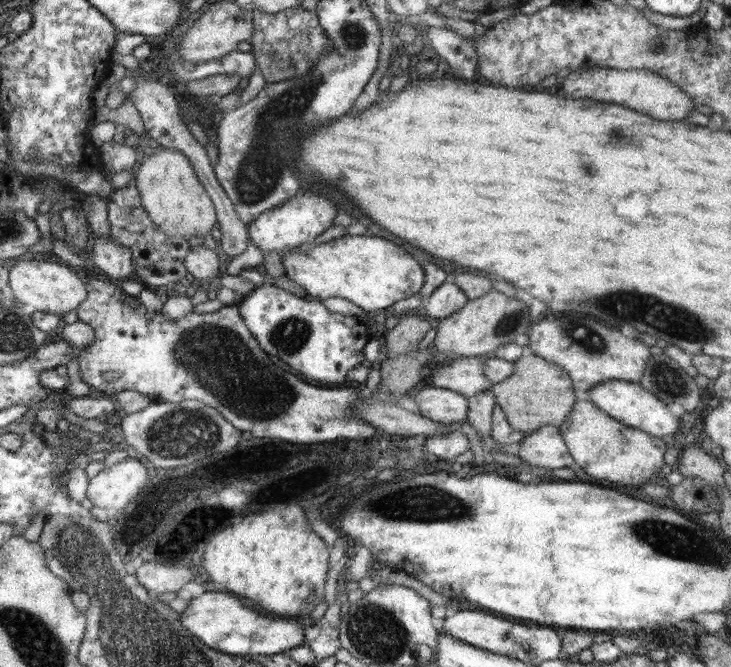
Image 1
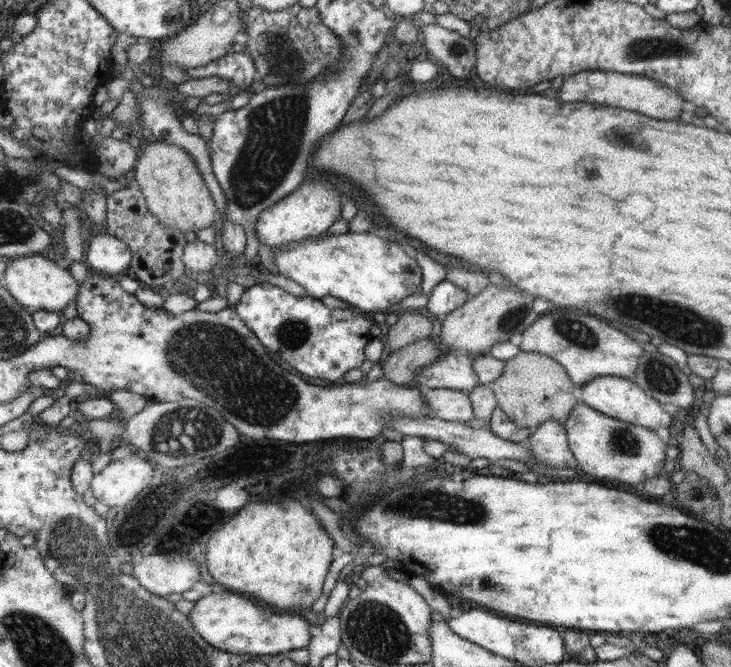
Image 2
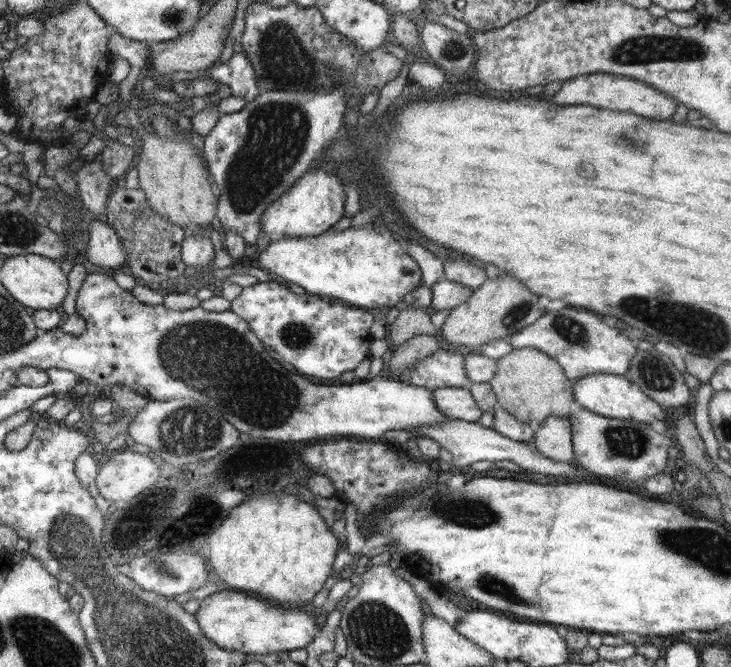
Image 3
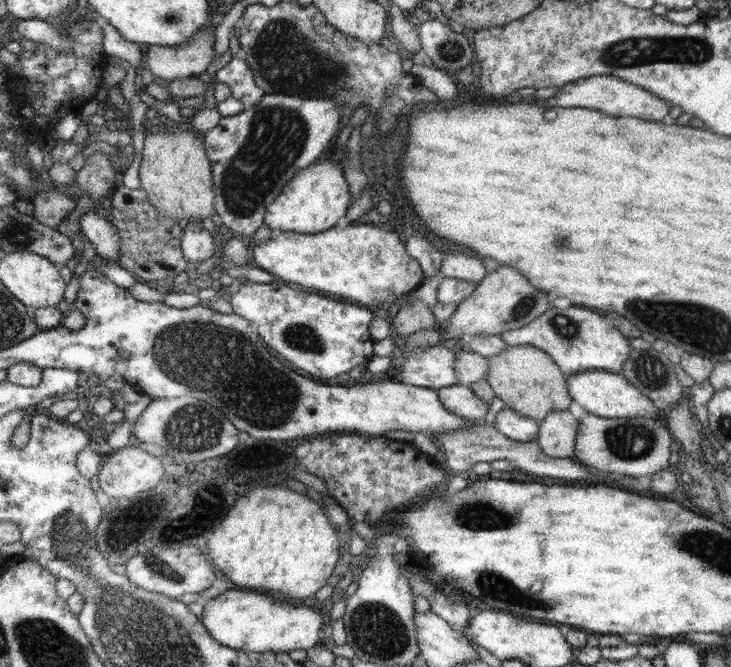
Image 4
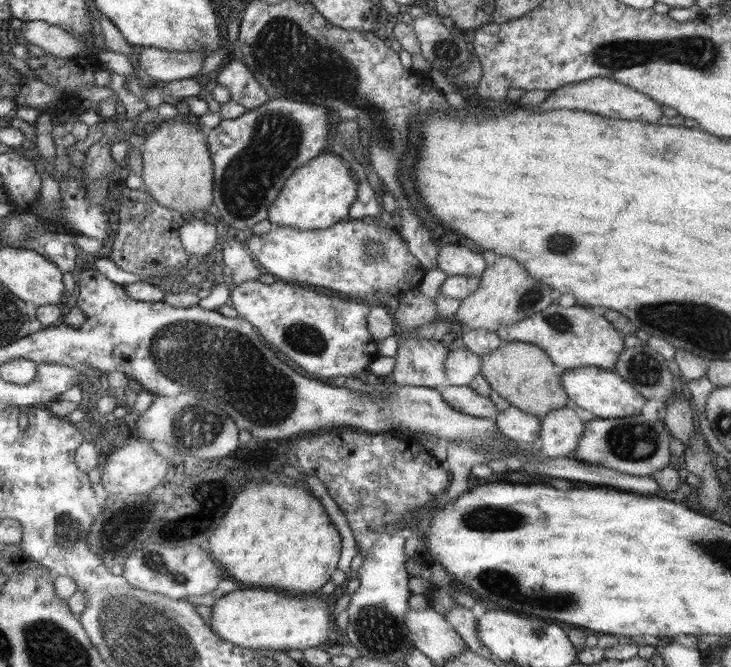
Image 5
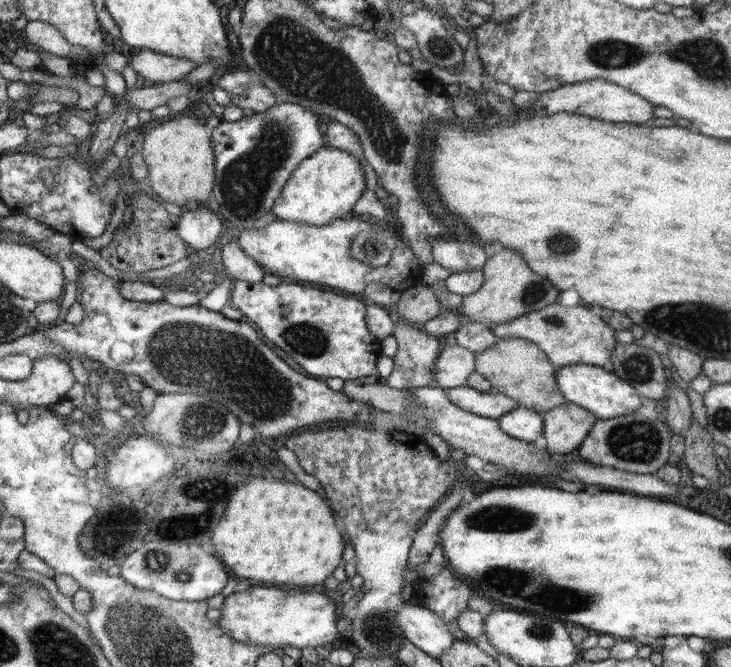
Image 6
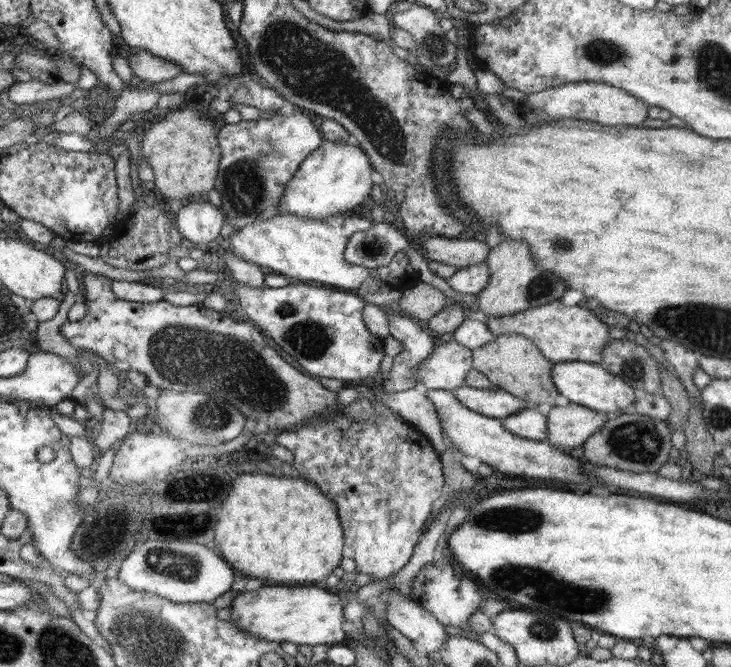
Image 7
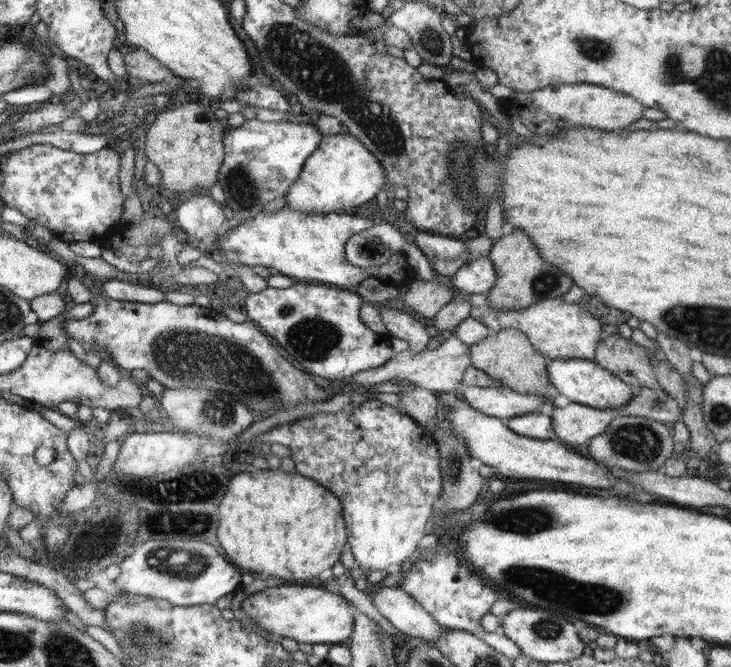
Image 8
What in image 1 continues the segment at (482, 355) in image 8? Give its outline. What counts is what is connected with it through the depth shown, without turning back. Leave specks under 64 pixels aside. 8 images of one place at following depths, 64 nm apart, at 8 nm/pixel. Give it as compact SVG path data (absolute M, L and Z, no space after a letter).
M532 354L521 356L512 363L510 378L491 386L496 404L505 412L507 421L514 430L526 434L551 424L559 427L571 414L572 407L580 397L574 389L574 382L560 366L544 357Z

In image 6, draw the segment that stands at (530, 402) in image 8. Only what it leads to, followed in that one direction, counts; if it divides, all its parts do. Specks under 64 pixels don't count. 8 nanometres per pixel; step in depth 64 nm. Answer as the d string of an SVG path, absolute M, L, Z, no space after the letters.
M468 385L447 388L445 391L454 404L468 412L476 413L476 416L498 420L503 414L519 406L506 394L482 392Z

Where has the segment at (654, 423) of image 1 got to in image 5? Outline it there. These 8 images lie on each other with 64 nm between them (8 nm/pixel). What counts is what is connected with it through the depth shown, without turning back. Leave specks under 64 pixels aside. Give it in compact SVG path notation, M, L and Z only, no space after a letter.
M581 367L572 371L561 371L561 373L560 380L571 403L585 408L598 418L611 419L638 415L646 404L647 398L614 371L598 367Z

